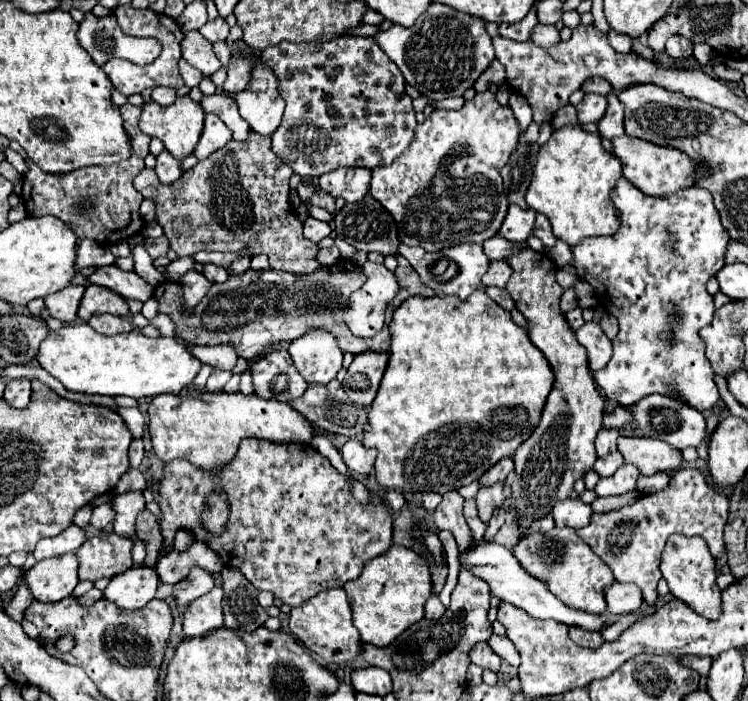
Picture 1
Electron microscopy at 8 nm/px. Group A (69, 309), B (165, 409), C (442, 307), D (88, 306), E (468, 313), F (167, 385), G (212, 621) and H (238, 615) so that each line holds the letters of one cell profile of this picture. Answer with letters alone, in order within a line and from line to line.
A
B
C E
D
F
G
H

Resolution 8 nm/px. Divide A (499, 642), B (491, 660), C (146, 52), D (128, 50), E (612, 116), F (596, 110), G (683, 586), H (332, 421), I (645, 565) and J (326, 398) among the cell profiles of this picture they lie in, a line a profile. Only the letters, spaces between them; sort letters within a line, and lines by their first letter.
A
B
C D
E
F
G
H J
I

